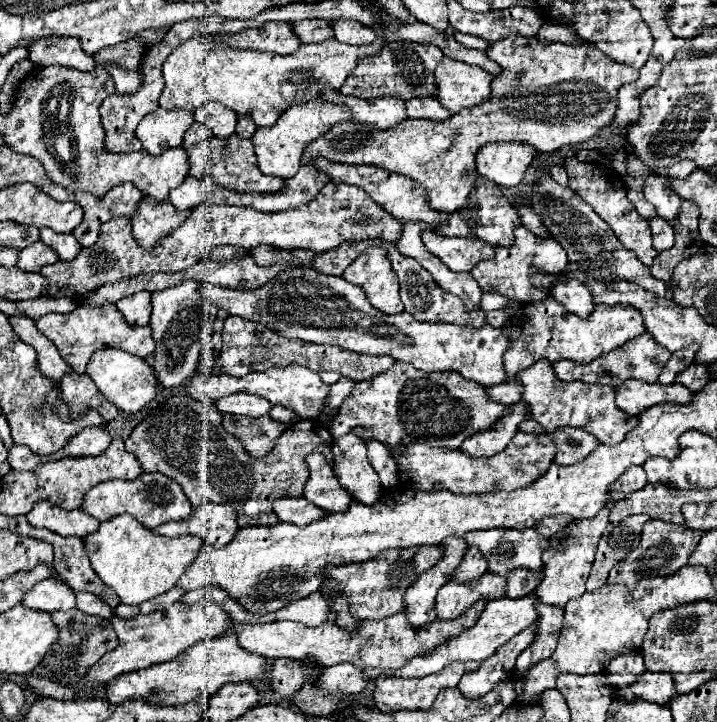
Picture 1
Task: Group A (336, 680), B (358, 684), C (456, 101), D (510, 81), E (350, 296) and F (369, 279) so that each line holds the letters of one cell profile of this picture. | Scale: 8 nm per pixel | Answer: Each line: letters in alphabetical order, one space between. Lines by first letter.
A B
C
D
E
F

